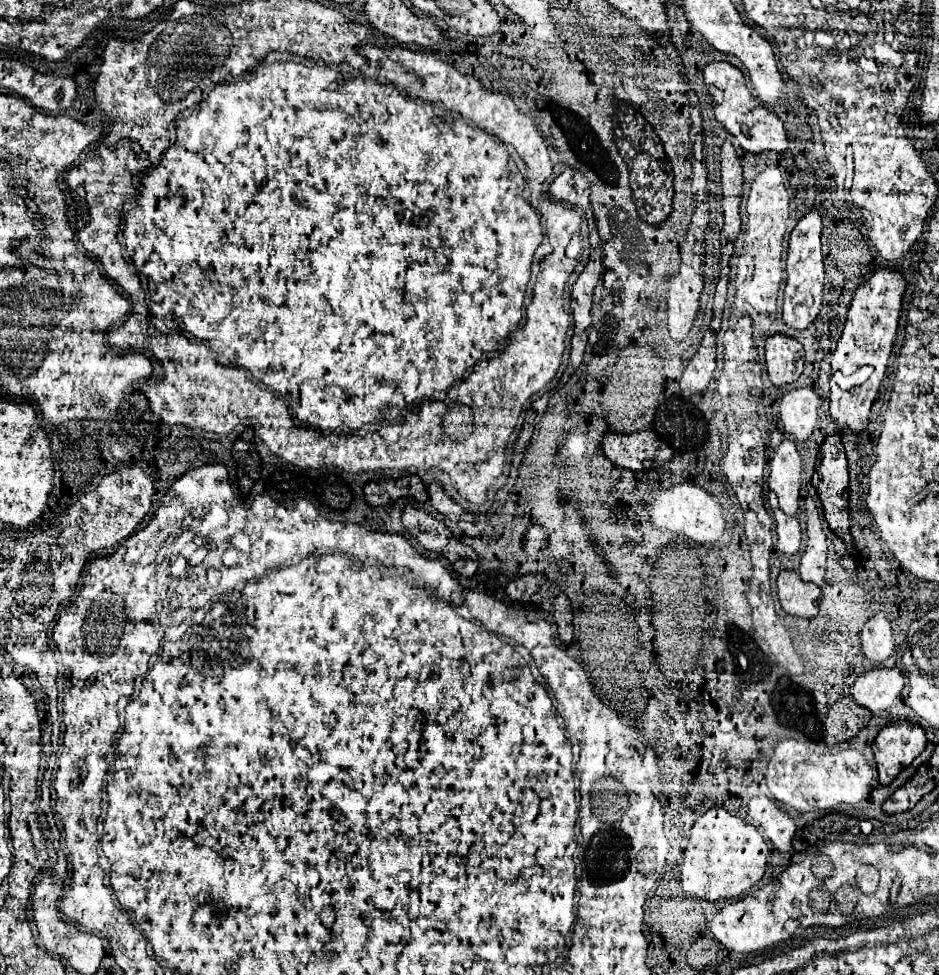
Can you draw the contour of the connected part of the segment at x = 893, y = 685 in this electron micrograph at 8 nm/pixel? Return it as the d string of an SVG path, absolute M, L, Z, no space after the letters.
M873 668L861 674L851 690L855 702L875 716L893 706L903 690L903 674L899 668Z

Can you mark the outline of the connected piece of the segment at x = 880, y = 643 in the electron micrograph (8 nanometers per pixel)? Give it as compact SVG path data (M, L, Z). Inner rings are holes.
M877 612L863 624L861 630L861 650L873 664L883 664L895 650L889 620L883 612Z

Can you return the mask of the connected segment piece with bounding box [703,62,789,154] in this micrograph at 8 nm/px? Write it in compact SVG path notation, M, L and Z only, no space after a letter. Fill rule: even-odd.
M711 62L703 68L703 76L705 84L723 90L723 102L715 106L715 118L739 140L743 150L751 154L761 154L761 152L783 154L787 150L789 136L783 122L777 118L777 114L769 112L761 102L753 98L753 94L745 86L745 78L739 68L731 66L729 62Z

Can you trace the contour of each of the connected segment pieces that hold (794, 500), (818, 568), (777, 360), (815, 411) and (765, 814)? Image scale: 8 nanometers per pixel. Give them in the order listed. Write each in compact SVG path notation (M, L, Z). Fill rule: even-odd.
M783 440L771 460L769 488L779 496L779 506L787 516L797 516L801 500L801 454L791 440Z
M807 540L807 550L801 556L799 574L821 588L825 582L825 540Z
M775 334L765 342L765 358L767 358L767 374L773 386L789 386L797 382L805 366L803 346L789 336Z
M811 388L789 390L781 400L781 422L795 440L807 440L819 420L821 400Z
M757 796L753 802L747 804L747 816L751 818L751 824L757 828L763 828L771 844L781 850L791 850L791 840L795 834L795 822L789 818L789 814L771 798Z

